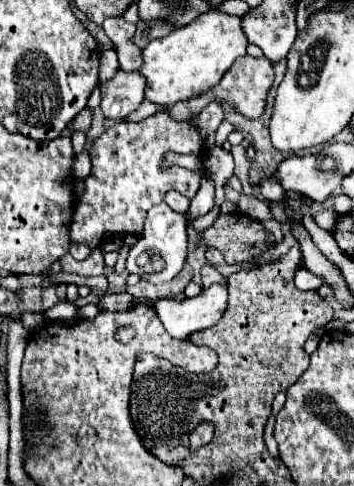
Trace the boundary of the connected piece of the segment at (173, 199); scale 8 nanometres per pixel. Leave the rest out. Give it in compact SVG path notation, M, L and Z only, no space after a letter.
M170 191L170 193L166 193L166 199L164 199L174 211L178 211L178 213L186 213L188 211L188 207L190 207L190 199L186 199L184 195L180 195L180 193L176 193L176 191Z

